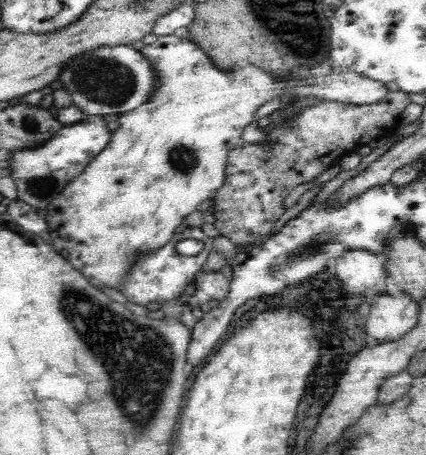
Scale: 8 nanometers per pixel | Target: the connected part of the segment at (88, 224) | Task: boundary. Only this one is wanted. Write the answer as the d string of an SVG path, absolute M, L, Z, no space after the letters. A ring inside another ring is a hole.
M174 34L159 36L154 43L144 45L139 52L155 66L157 85L153 93L143 105L118 115L121 116L121 127L113 133L113 139L109 139L107 147L89 163L83 173L77 175L55 197L46 208L47 216L44 217L51 239L61 239L54 241L57 245L54 243L53 249L100 290L105 287L119 289L119 285L128 277L128 270L137 254L149 253L151 249L167 245L185 217L197 211L204 201L215 197L226 181L229 153L244 145L241 135L243 129L253 121L261 105L285 93L294 100L313 95L323 101L369 105L381 101L390 92L383 82L359 74L301 78L289 73L285 77L271 77L274 74L257 69L257 65L241 66L240 63L231 65L231 69L219 69L191 39L181 39ZM77 231L83 231L83 239L79 241L83 245L67 245L77 243Z

